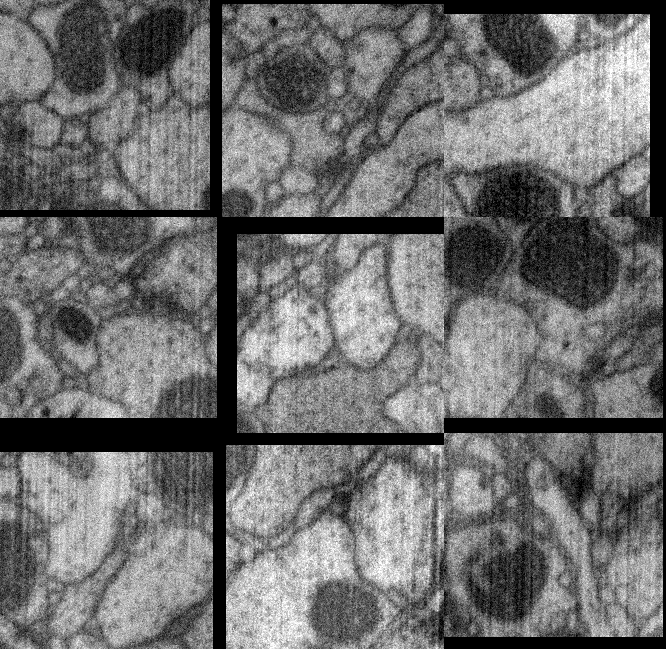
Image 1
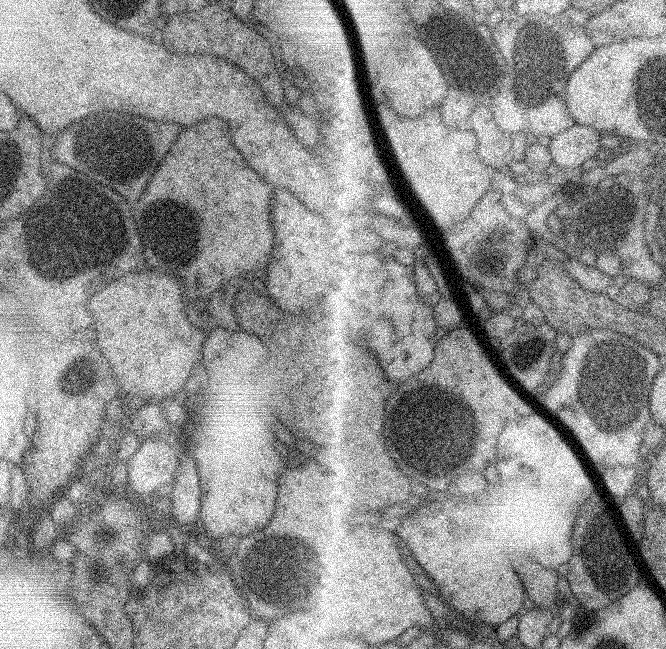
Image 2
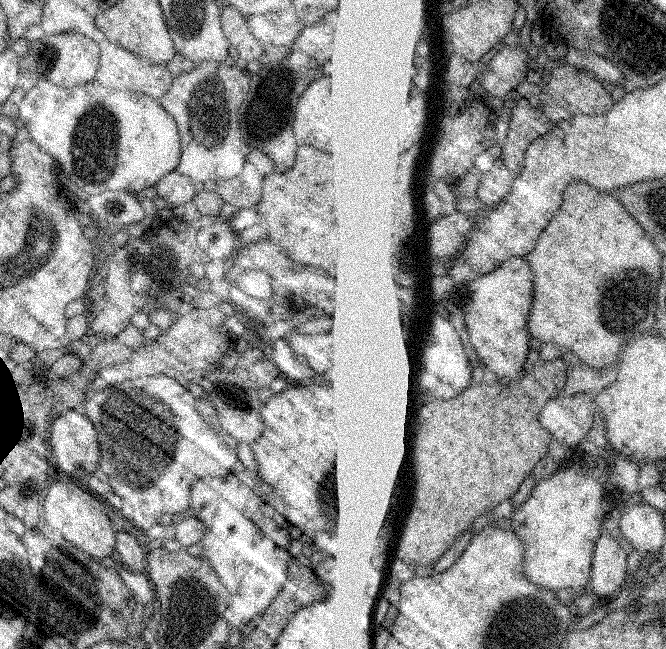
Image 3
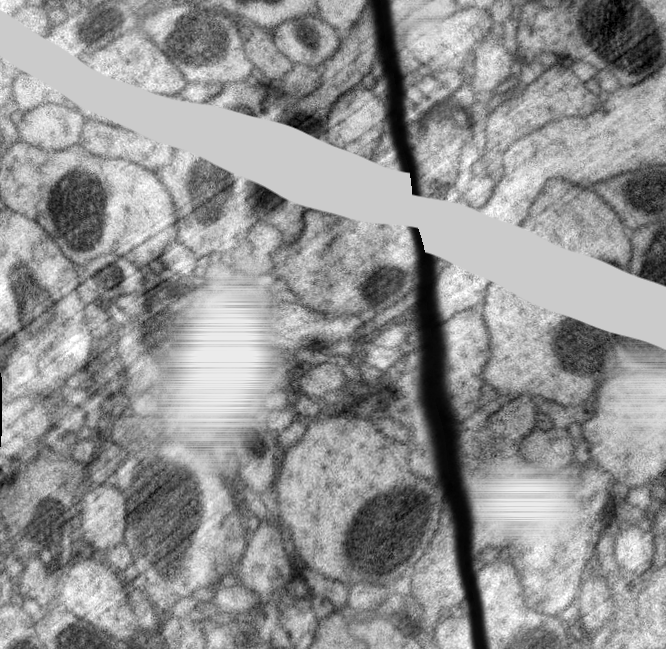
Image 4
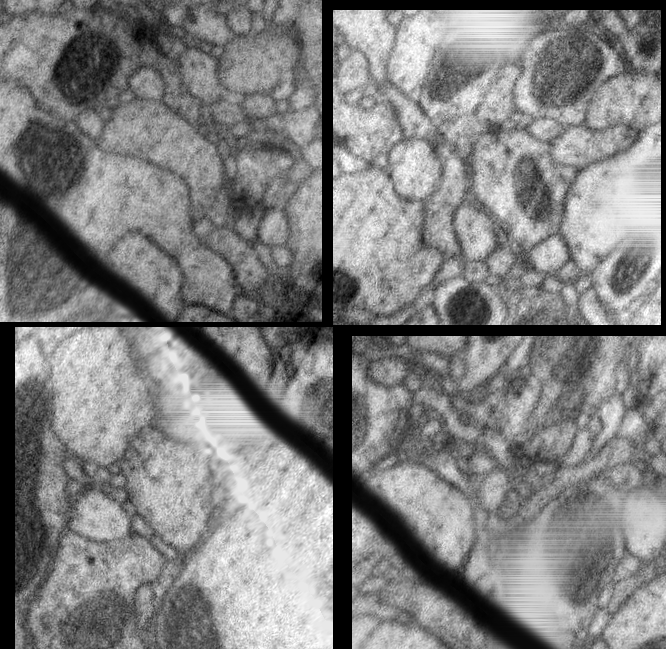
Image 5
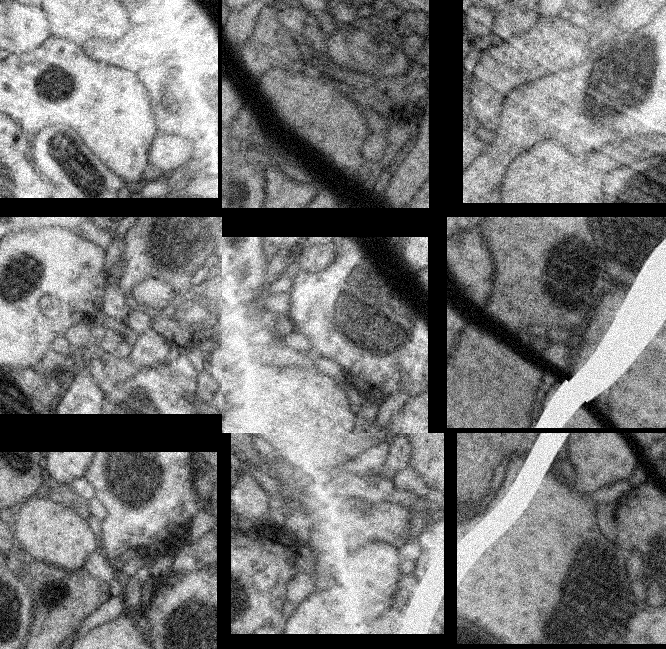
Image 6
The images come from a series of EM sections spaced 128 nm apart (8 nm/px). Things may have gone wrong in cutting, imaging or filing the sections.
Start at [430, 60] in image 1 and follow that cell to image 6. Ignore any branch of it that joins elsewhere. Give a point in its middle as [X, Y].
[552, 46]

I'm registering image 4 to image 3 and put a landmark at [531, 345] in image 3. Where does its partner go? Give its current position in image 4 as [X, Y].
[482, 389]

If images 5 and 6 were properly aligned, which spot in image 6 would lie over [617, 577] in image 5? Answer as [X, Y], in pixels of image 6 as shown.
[86, 496]

